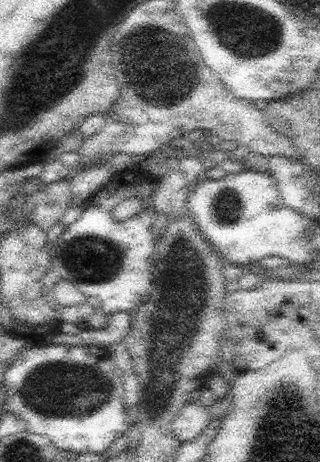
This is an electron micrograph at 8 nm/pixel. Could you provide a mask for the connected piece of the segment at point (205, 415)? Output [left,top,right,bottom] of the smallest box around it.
[172,402,212,444]

